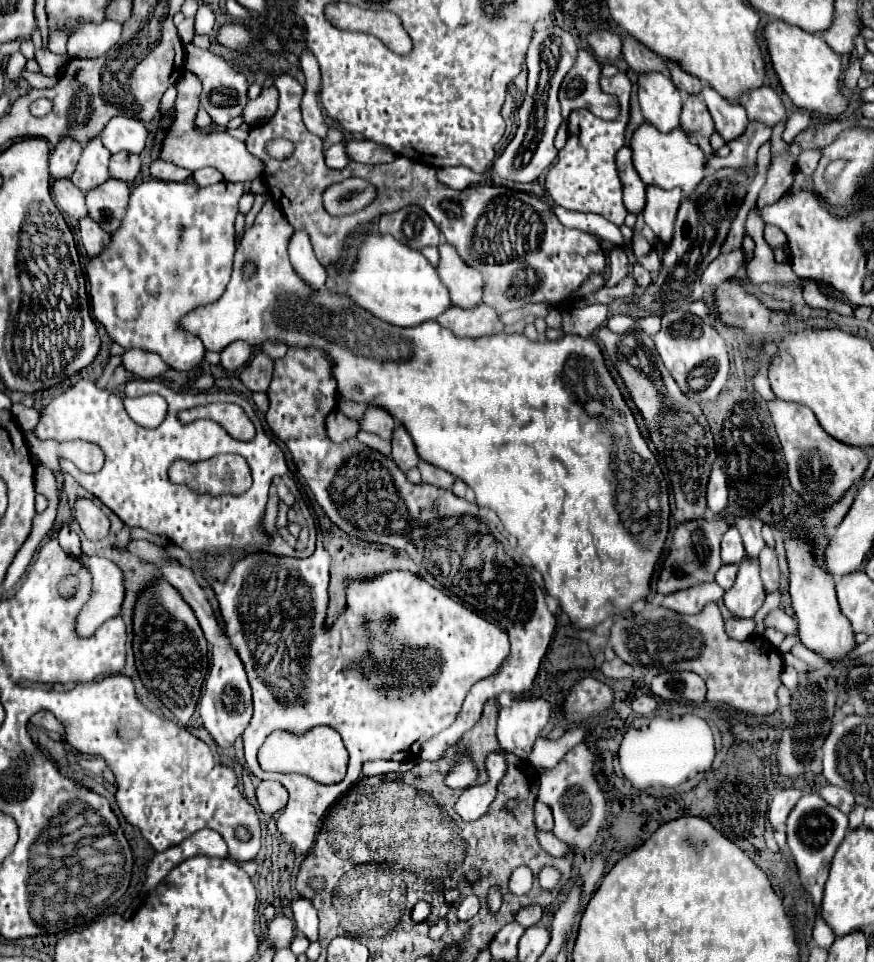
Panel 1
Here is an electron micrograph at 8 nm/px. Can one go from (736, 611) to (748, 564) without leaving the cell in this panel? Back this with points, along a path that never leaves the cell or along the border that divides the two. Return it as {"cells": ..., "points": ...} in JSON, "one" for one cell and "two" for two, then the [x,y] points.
{"cells":"one","points":[[744,589]]}

